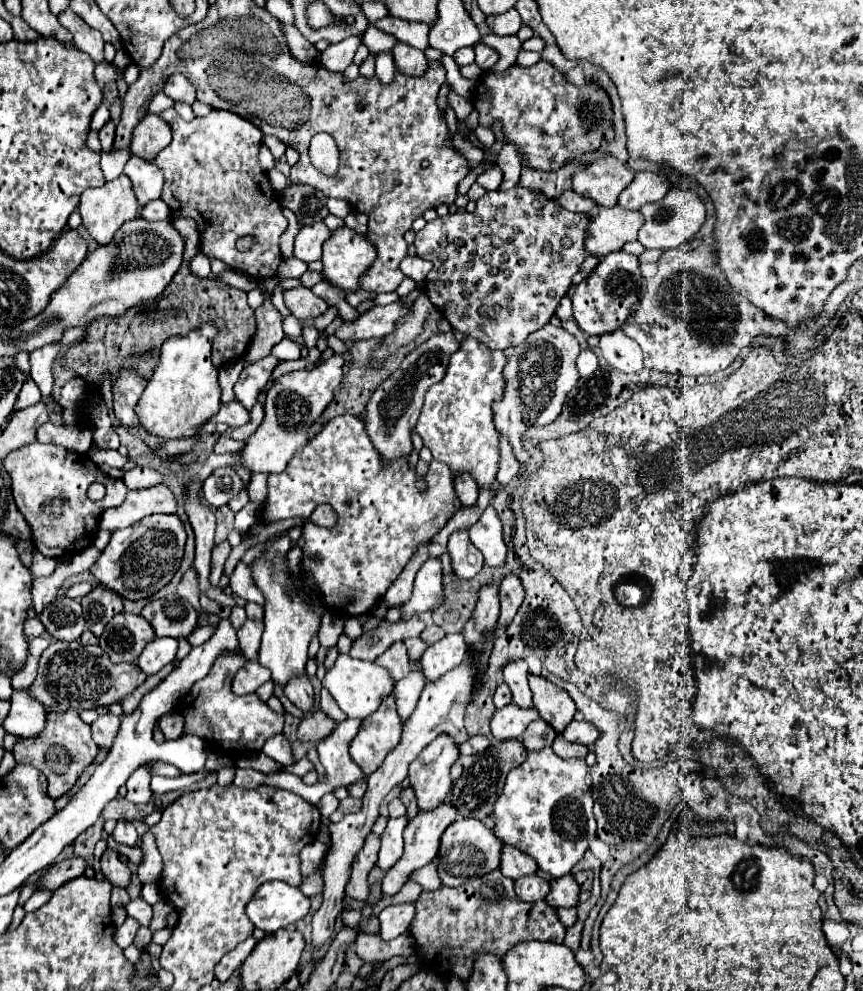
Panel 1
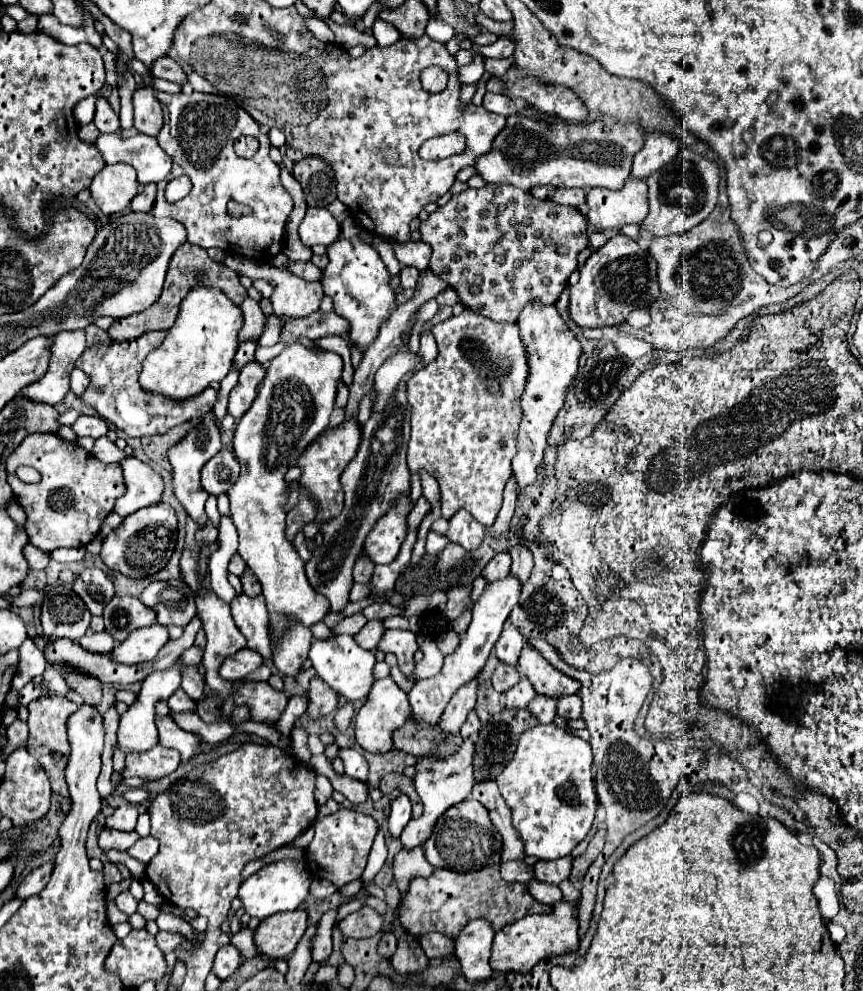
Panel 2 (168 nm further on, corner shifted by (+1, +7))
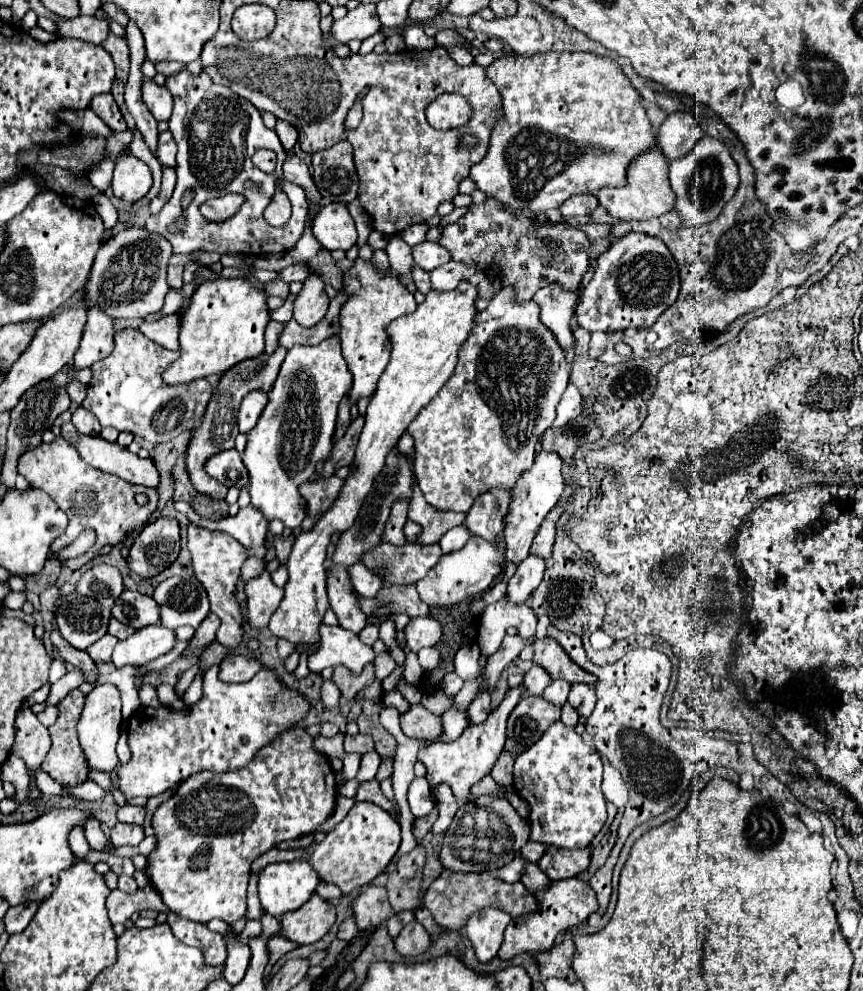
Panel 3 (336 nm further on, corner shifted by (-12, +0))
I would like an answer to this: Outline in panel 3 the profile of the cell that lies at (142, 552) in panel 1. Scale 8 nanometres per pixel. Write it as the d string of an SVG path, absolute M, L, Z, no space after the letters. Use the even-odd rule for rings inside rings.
M159 517L149 523L133 541L127 557L129 569L143 575L155 577L165 571L179 555L179 523L171 517Z

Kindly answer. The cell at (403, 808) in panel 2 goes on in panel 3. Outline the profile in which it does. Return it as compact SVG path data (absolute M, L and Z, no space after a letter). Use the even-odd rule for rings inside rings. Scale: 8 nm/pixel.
M415 777L411 781L411 785L409 785L409 805L411 805L411 811L413 811L415 817L429 815L431 809L435 807L433 793L431 793L431 787L429 787L425 777Z

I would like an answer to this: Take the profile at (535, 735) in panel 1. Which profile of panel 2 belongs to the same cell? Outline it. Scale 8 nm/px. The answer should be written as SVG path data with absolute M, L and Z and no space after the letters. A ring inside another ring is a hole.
M536 696L534 702L530 702L528 710L538 720L538 724L550 724L556 718L556 702L554 702L554 698Z

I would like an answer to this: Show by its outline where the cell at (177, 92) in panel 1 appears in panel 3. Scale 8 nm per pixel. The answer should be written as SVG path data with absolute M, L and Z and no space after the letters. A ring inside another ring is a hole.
M159 61L159 63L155 65L157 73L161 73L161 75L165 75L165 77L169 77L169 75L173 75L173 73L179 73L181 67L183 67L183 65L179 65L179 61Z

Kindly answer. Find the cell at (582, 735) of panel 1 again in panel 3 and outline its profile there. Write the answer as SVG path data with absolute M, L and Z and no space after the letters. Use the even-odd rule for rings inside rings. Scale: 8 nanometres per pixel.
M575 683L571 685L569 693L569 703L579 711L581 717L589 717L593 707L595 707L595 689L585 685L585 683Z

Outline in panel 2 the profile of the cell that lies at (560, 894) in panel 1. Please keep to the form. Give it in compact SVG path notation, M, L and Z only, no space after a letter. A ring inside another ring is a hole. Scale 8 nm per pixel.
M572 856L558 858L558 860L554 860L554 862L540 860L540 862L534 866L534 874L536 874L536 880L538 880L538 882L556 884L556 886L570 876L570 870L572 870Z

